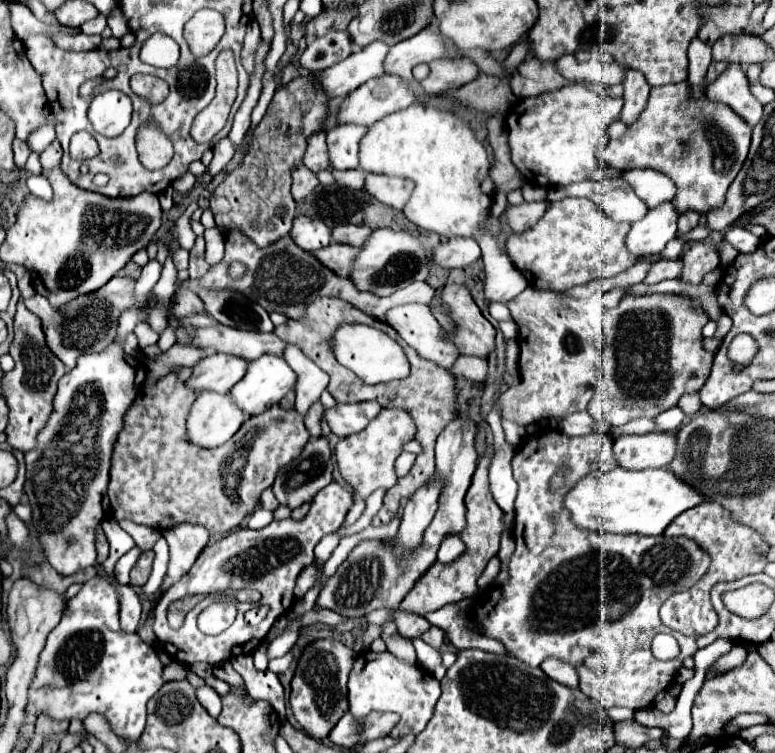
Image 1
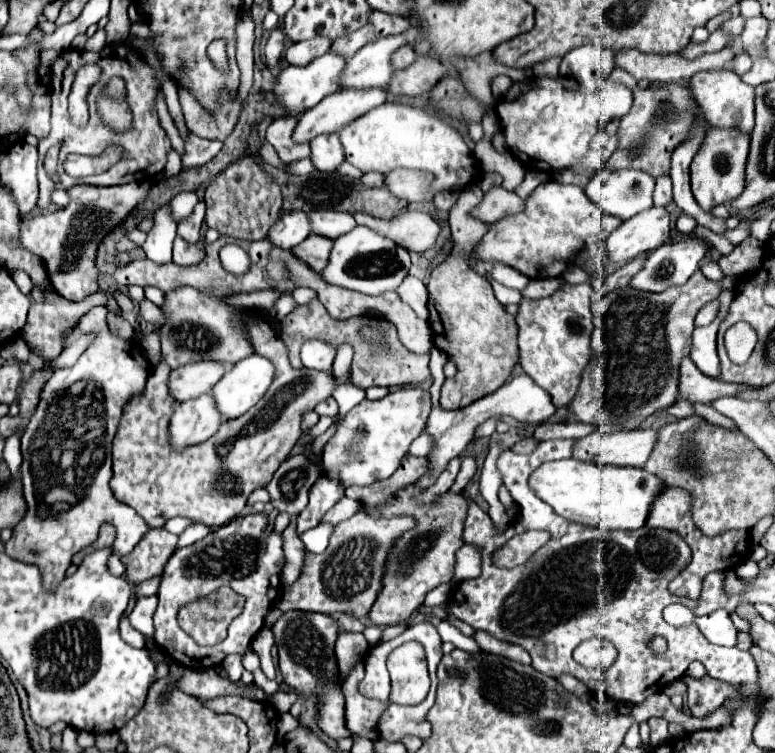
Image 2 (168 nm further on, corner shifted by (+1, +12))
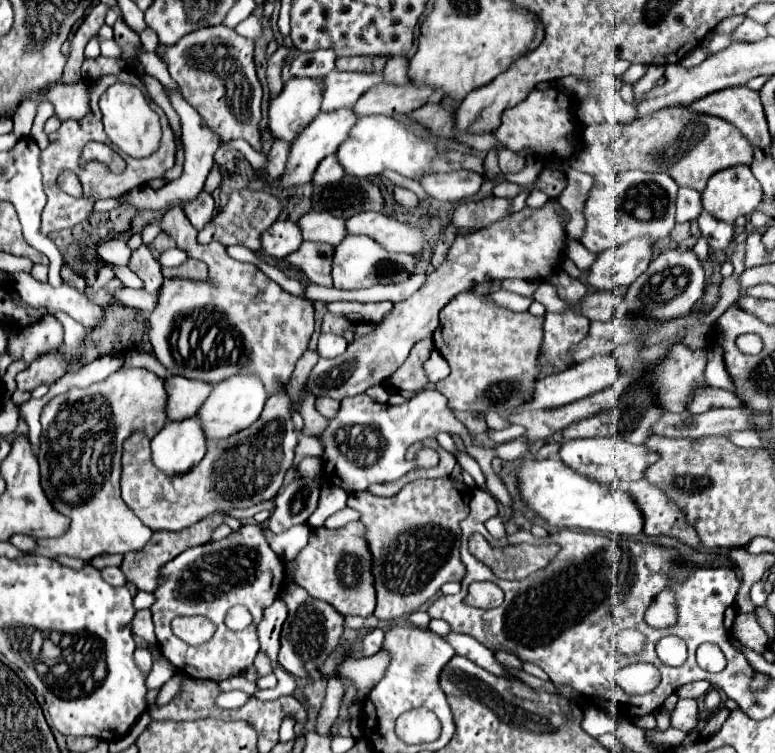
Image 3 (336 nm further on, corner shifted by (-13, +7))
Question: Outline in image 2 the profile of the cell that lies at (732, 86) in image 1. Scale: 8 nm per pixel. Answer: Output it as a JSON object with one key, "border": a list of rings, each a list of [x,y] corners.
{"border":[[[712,70],[698,72],[690,78],[690,90],[694,90],[694,100],[702,106],[706,120],[718,128],[740,130],[742,134],[752,134],[754,128],[754,88],[744,84],[732,70]]]}

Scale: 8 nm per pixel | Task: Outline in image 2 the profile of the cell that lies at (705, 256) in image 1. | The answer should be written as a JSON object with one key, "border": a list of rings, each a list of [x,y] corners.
{"border":[[[684,238],[668,242],[646,256],[644,268],[634,274],[630,286],[642,292],[662,292],[670,286],[682,286],[698,270],[706,254],[702,238]]]}

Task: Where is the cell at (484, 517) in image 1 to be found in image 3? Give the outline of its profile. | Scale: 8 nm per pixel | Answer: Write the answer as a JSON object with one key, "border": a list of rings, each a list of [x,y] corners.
{"border":[[[450,477],[446,479],[416,479],[402,487],[394,497],[376,497],[368,491],[354,493],[348,499],[348,507],[362,513],[360,521],[368,527],[368,543],[374,557],[372,573],[376,577],[376,597],[378,605],[374,615],[378,619],[398,619],[412,611],[418,611],[422,605],[430,603],[440,587],[448,581],[462,581],[466,569],[460,561],[460,521],[468,517],[468,501],[471,492],[464,485]]]}

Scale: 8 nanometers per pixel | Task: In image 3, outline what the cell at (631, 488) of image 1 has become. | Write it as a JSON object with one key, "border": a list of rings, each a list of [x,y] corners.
{"border":[[[524,459],[516,473],[520,479],[520,493],[526,503],[554,527],[578,527],[584,531],[614,533],[628,537],[636,537],[644,531],[644,515],[628,491],[618,491],[616,487],[584,477],[564,465],[564,461],[560,459]]]}

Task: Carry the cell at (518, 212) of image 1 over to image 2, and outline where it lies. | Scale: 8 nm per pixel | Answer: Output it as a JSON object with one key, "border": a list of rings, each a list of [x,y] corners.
{"border":[[[498,186],[484,194],[482,202],[478,204],[478,210],[474,210],[474,218],[482,220],[482,222],[496,222],[504,216],[520,212],[522,208],[524,208],[522,198],[518,198],[514,192],[508,192],[502,186]]]}

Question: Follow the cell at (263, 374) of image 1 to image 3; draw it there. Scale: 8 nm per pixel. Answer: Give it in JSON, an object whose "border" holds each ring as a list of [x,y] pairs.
{"border":[[[234,375],[230,379],[224,379],[222,383],[216,383],[212,395],[198,411],[198,417],[204,423],[208,439],[226,439],[228,435],[234,435],[236,431],[250,427],[260,417],[268,397],[270,395],[264,389],[264,383],[258,375]]]}

